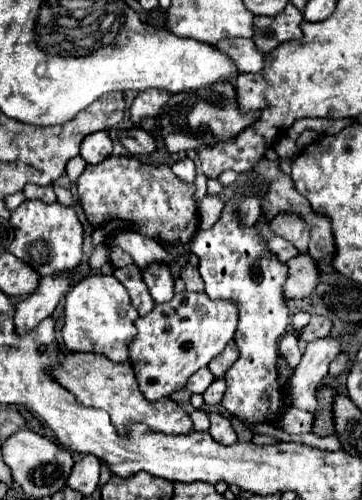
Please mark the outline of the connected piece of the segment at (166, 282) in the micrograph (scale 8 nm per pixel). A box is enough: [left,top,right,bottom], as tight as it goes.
[143,264,175,304]

